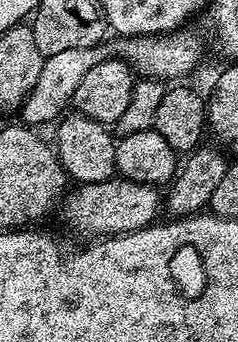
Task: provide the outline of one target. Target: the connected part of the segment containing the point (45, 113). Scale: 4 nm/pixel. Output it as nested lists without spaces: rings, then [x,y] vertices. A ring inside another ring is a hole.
[[[180,28],[170,34],[152,34],[142,38],[124,37],[116,44],[115,50],[110,50],[107,44],[100,44],[89,48],[69,48],[66,52],[46,55],[41,68],[41,77],[37,79],[37,84],[33,84],[33,90],[23,101],[21,115],[23,114],[24,119],[22,118],[22,121],[31,128],[39,128],[42,122],[54,123],[68,109],[66,106],[69,106],[74,99],[77,84],[81,84],[85,72],[89,72],[89,68],[112,57],[112,54],[126,62],[136,75],[160,80],[182,79],[179,77],[189,73],[199,62],[199,42],[185,31],[186,29]]]

